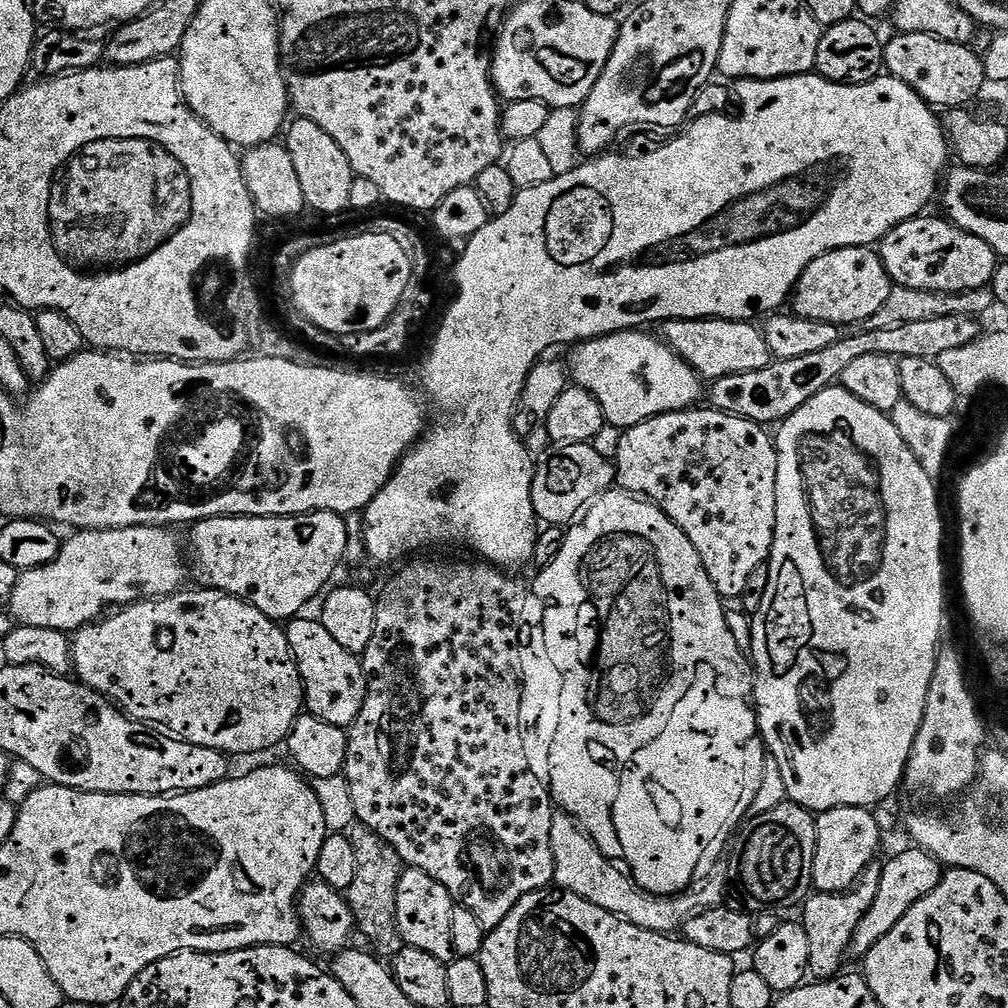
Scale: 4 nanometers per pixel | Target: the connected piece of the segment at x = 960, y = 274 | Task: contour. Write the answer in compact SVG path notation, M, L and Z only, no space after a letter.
M921 214L894 226L894 230L890 230L890 234L886 234L880 240L878 245L880 260L886 266L893 285L937 294L969 294L968 292L976 294L987 289L994 278L994 270L998 263L996 251L985 240L962 230L951 220L941 218L939 215L938 217L928 215Z

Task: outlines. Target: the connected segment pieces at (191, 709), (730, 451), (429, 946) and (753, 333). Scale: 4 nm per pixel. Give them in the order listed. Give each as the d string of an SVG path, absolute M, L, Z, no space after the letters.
M196 586L193 592L181 590L170 596L161 596L155 600L142 600L138 604L129 604L113 611L99 623L87 624L79 629L72 640L72 667L81 684L90 686L96 692L108 697L121 712L134 720L142 720L145 724L159 726L167 730L177 740L185 740L194 746L206 746L210 750L218 750L229 757L248 756L251 752L264 752L267 748L276 748L287 741L292 733L296 719L305 711L304 684L300 680L300 671L296 665L288 645L287 631L277 621L262 614L253 604L247 604L236 596L228 596L217 588Z
M697 406L687 412L667 412L619 433L620 445L614 455L616 484L623 491L657 504L694 542L710 582L721 598L740 596L752 575L765 567L772 554L776 529L776 479L778 454L765 425L719 412L711 406Z
M405 867L402 878L398 882L398 898L396 899L396 921L400 937L409 948L426 950L426 954L434 954L444 964L456 959L454 938L450 935L450 921L454 914L454 899L441 882L430 878L430 874L422 870Z
M669 320L662 328L663 339L705 381L726 375L762 370L773 362L763 331L755 323L742 320Z

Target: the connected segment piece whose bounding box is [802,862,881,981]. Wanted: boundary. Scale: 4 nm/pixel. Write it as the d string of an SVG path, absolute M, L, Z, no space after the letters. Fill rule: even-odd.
M873 862L859 880L846 892L816 892L809 895L802 905L802 923L806 930L806 938L810 938L809 973L817 981L831 980L841 971L844 955L849 955L854 938L854 930L858 930L858 922L874 906L874 898L878 898L881 865Z

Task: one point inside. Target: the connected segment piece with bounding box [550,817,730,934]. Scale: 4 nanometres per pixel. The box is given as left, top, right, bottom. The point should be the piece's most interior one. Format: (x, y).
(580, 867)

